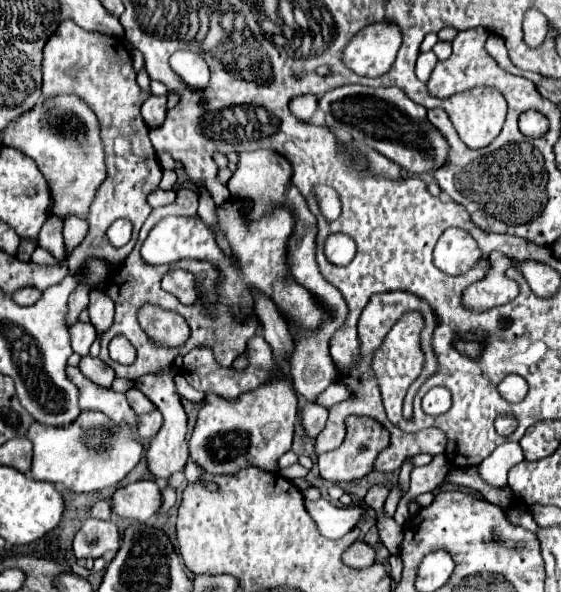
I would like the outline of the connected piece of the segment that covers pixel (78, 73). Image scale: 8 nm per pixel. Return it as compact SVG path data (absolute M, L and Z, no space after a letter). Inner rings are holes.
M65 20L43 48L43 94L81 96L101 122L101 140L107 156L107 178L99 186L87 218L89 234L69 256L69 274L77 274L77 270L81 270L81 266L93 258L105 258L109 270L119 268L133 250L137 234L153 210L147 204L147 196L159 188L163 176L157 154L149 142L149 128L139 112L141 104L149 98L149 92L141 92L135 82L131 54L123 46L123 40L101 32L81 30L81 26L75 22ZM117 218L125 218L133 224L133 238L121 248L111 246L105 234Z

